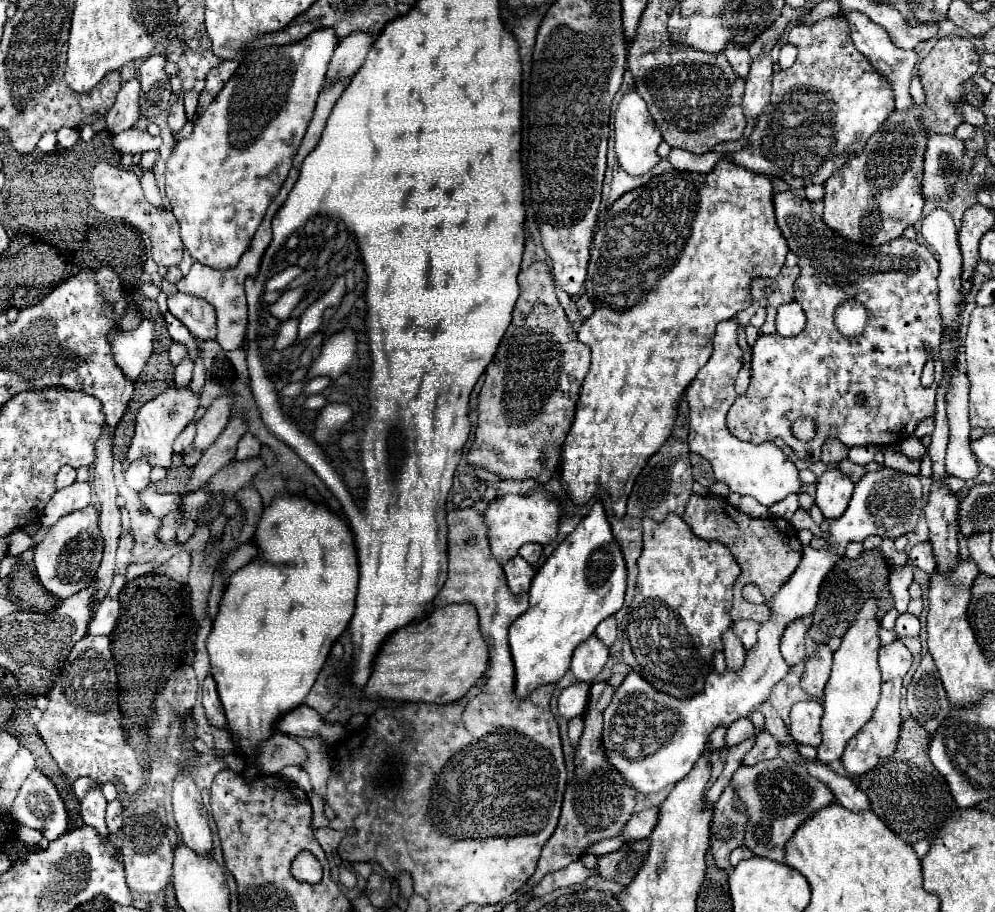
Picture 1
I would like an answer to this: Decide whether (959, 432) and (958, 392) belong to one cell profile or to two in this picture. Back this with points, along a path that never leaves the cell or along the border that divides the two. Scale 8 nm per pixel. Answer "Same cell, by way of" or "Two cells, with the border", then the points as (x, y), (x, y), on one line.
Same cell, by way of (959, 412)

